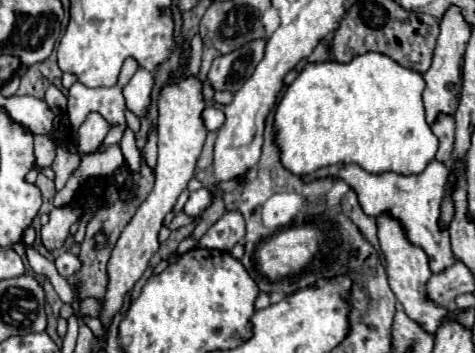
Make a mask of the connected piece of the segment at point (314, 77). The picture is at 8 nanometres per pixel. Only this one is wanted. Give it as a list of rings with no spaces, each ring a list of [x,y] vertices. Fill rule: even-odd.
[[[368,52],[364,56],[356,56],[350,64],[340,64],[340,62],[320,62],[320,64],[306,64],[306,68],[298,74],[298,78],[286,88],[282,100],[280,100],[280,108],[276,108],[276,134],[278,134],[278,144],[282,150],[282,164],[284,168],[288,168],[290,172],[304,176],[304,174],[314,174],[320,168],[326,168],[330,164],[338,164],[338,162],[354,162],[358,166],[362,166],[364,170],[372,172],[372,174],[380,174],[380,172],[398,172],[398,174],[420,174],[426,164],[430,160],[434,160],[434,154],[438,150],[438,140],[432,134],[426,118],[424,118],[424,106],[422,106],[422,90],[424,90],[424,78],[420,72],[402,68],[400,64],[396,64],[392,58],[378,54],[378,52]]]

